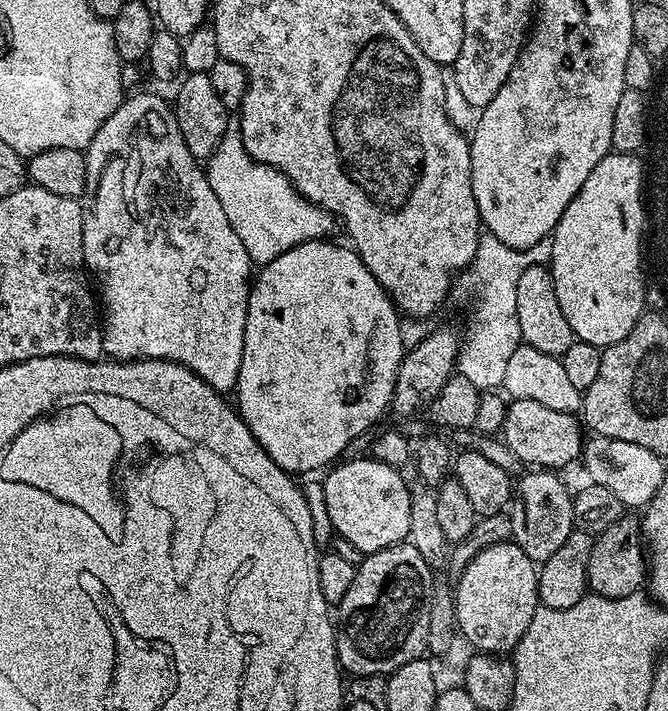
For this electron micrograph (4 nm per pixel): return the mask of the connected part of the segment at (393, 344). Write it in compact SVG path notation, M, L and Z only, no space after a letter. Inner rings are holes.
M328 238L311 240L286 250L286 254L278 254L278 258L274 258L274 262L263 265L255 273L248 290L246 334L242 346L242 366L238 370L234 389L234 397L236 396L237 400L235 403L238 405L240 416L246 422L250 434L254 434L254 438L262 446L262 450L266 450L266 454L270 454L270 458L274 458L274 462L278 462L278 466L282 466L282 470L286 470L289 474L312 472L315 468L325 467L324 469L327 469L333 461L345 455L343 452L387 410L388 403L390 405L393 403L396 375L406 351L401 313L384 291L384 287L376 281L374 274L370 274L370 270L364 265L356 251L348 246L343 248L340 244L331 244L332 242Z

